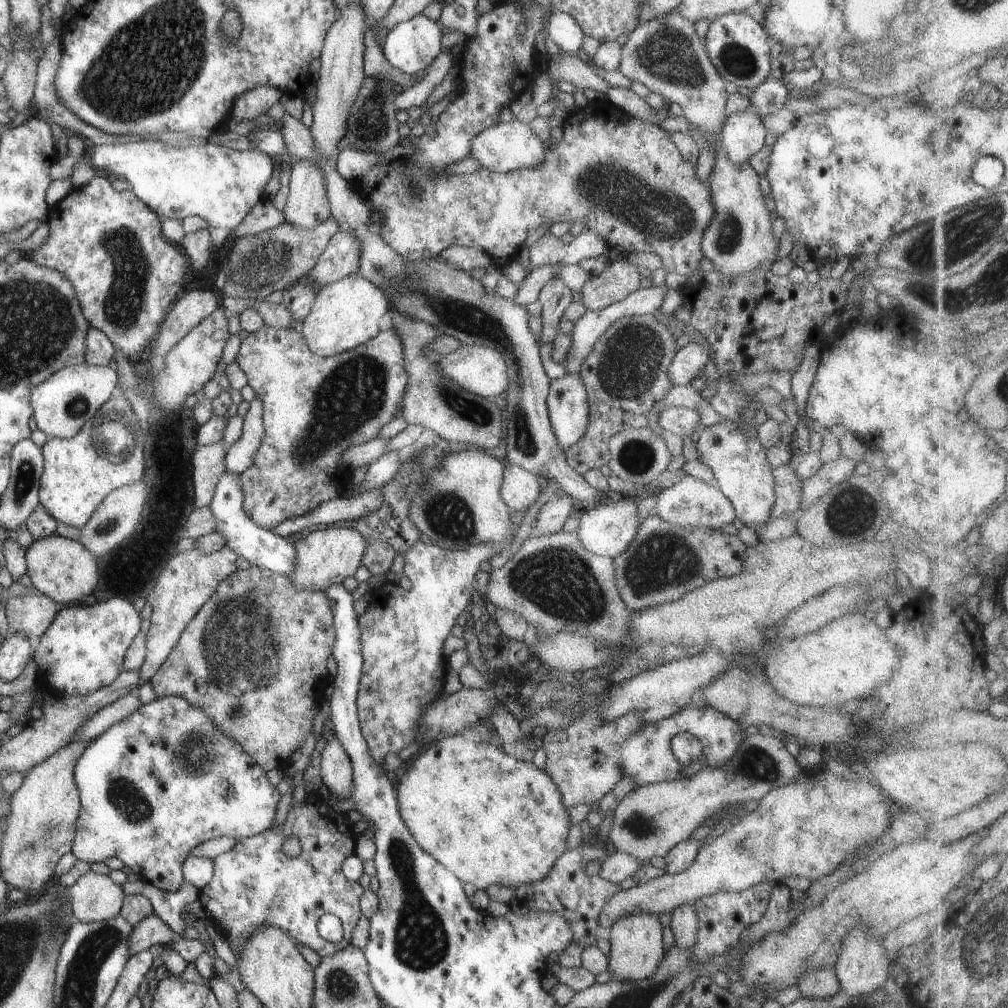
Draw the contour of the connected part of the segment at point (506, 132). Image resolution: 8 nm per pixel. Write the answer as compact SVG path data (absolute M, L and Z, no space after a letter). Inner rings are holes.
M512 120L507 123L496 122L482 130L471 140L470 154L484 169L495 173L509 173L528 167L537 167L545 158L545 144L530 129L528 123Z

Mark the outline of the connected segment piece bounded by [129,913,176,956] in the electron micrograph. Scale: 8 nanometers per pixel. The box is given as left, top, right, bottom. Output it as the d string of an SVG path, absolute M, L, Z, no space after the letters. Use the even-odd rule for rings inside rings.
M153 913L143 918L133 929L129 936L129 954L149 950L152 945L166 945L171 943L175 932Z

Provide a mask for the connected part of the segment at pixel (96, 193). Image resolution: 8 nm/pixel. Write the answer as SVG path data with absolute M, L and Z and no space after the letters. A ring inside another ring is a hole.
M98 173L89 183L86 183L86 186L70 189L70 192L62 198L60 202L51 206L48 210L47 223L50 225L48 238L46 238L44 244L30 254L29 257L40 266L45 266L46 268L51 268L65 274L68 280L74 285L83 315L91 326L101 330L108 336L110 342L112 342L114 346L120 348L127 356L127 363L133 365L140 362L140 356L142 356L143 359L150 354L152 342L167 312L170 310L170 306L172 306L184 292L189 283L190 264L182 247L167 240L162 232L162 218L147 204L144 204L130 187L122 192L118 192L111 187L109 177Z

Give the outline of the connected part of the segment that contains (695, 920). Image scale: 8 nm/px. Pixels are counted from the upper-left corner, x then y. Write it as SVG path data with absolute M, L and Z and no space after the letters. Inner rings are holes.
M686 903L673 910L670 927L677 945L682 949L691 949L696 944L699 929L699 918L694 905Z

